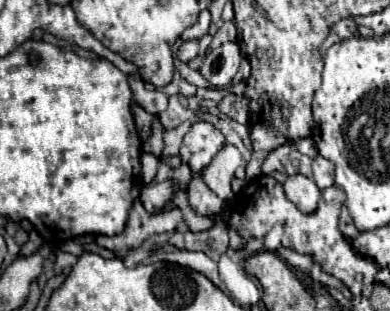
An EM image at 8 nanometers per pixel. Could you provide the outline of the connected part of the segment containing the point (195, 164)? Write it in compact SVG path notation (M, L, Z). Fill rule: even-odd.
M197 121L189 129L181 145L181 159L191 167L193 173L205 169L217 151L223 147L223 135L211 123Z

